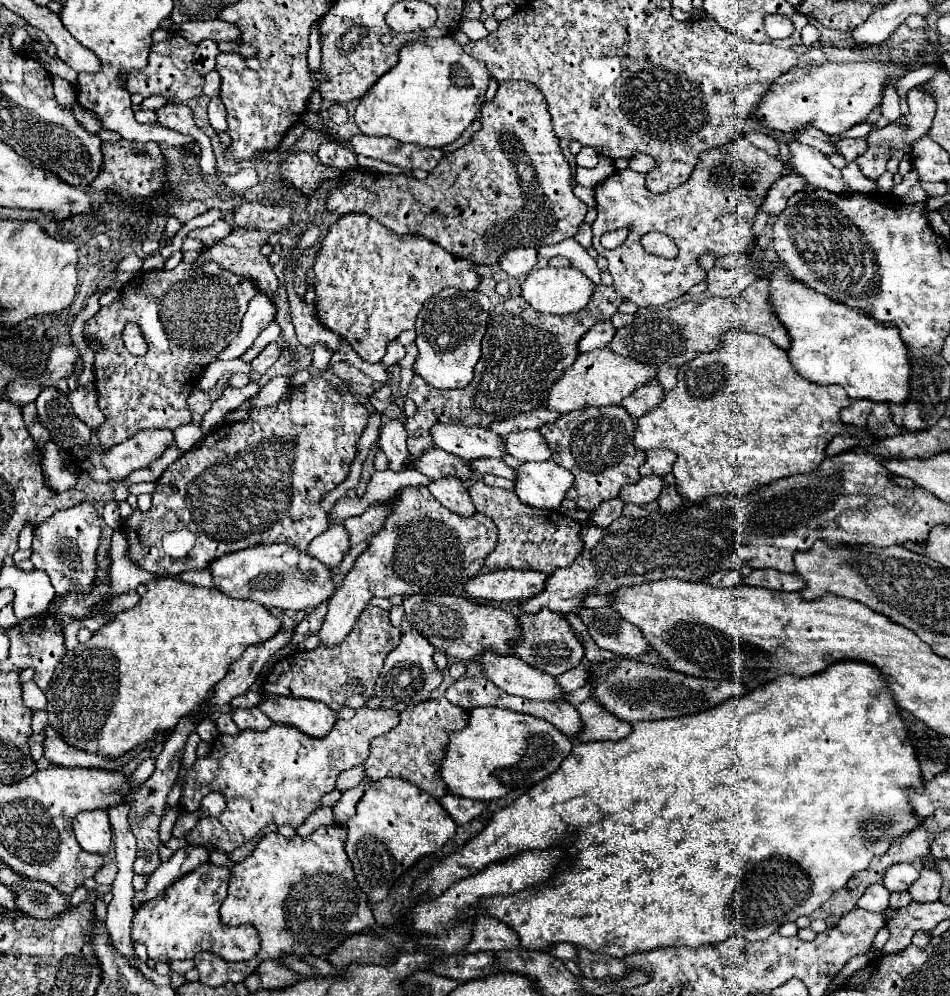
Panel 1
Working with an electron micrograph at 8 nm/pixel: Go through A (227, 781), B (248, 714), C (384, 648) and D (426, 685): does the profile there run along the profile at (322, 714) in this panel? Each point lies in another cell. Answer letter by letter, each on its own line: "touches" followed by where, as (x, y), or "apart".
A: touches (303, 731)
B: touches (265, 714)
C: touches (301, 697)
D: apart

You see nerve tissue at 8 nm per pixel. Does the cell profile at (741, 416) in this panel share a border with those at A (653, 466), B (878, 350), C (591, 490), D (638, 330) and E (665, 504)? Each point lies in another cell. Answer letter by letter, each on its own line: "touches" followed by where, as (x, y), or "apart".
A: touches (670, 451)
B: touches (815, 381)
C: touches (633, 441)
D: touches (739, 330)
E: touches (678, 492)

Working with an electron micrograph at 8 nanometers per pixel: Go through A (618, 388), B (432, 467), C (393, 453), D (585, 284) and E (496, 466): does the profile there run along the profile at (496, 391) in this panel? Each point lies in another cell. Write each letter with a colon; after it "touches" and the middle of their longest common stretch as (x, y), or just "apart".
A: touches (557, 379)
B: touches (420, 452)
C: touches (406, 442)
D: touches (556, 313)
E: apart

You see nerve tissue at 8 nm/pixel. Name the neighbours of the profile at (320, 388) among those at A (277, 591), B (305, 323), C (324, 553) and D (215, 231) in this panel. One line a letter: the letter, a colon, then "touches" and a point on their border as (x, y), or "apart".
A: touches (257, 545)
B: apart
C: touches (316, 536)
D: apart

